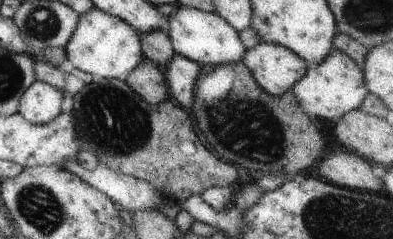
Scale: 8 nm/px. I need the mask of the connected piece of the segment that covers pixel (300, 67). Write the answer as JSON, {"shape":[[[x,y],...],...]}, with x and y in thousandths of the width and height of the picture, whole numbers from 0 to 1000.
{"shape":[[[662,176],[651,197],[631,205],[616,238],[613,264],[641,305],[654,356],[692,406],[718,406],[779,314],[789,272],[774,247],[763,247],[753,222],[728,205],[718,188]]]}

